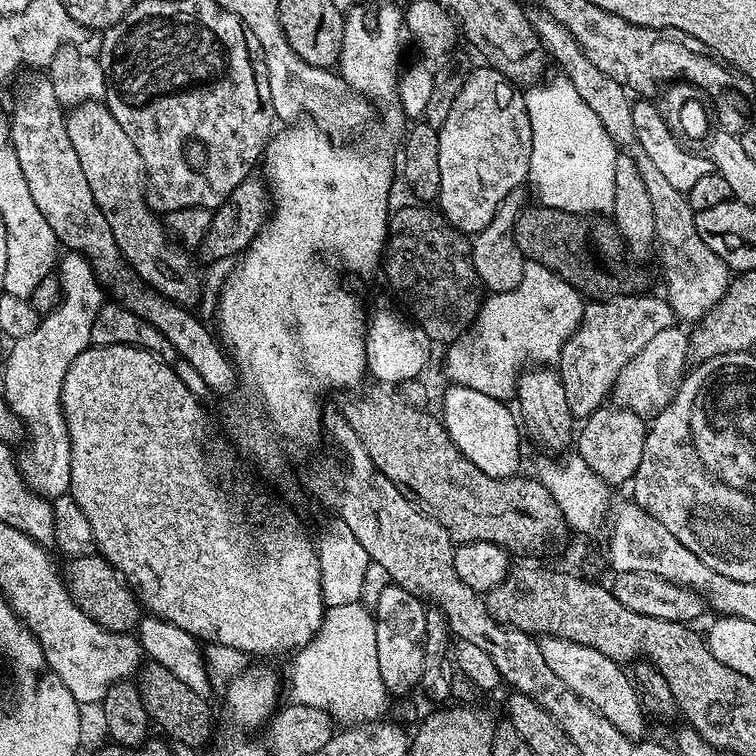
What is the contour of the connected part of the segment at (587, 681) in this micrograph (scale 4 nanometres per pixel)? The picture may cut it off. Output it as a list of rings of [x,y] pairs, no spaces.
[[[545,636],[540,640],[542,658],[546,658],[546,666],[578,694],[592,708],[597,708],[606,718],[606,722],[614,722],[622,734],[633,738],[640,738],[645,735],[644,720],[646,713],[640,705],[640,696],[636,687],[632,684],[632,677],[616,661],[606,658],[606,654],[598,654],[590,646],[575,644],[569,640],[563,640],[557,636]]]

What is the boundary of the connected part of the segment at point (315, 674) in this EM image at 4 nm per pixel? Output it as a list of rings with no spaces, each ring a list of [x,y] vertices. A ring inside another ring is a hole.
[[[364,602],[347,603],[346,606],[328,606],[324,609],[324,622],[320,633],[305,648],[299,649],[291,657],[292,669],[288,672],[288,680],[292,683],[293,704],[309,704],[322,708],[331,714],[341,725],[355,726],[367,724],[381,719],[380,716],[388,708],[390,693],[383,684],[378,666],[377,635],[375,633],[376,618],[373,609]]]

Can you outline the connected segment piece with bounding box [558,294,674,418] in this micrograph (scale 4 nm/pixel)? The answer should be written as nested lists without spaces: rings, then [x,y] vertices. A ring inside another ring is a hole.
[[[660,294],[659,296],[648,295],[611,296],[609,300],[592,300],[585,303],[580,325],[562,346],[558,361],[560,381],[566,390],[566,402],[570,402],[573,417],[586,418],[594,414],[594,410],[601,408],[609,399],[612,386],[622,366],[626,366],[626,362],[630,362],[630,358],[634,358],[634,354],[638,354],[638,350],[642,350],[642,346],[646,346],[646,342],[650,342],[654,334],[673,327],[674,315],[667,299]]]

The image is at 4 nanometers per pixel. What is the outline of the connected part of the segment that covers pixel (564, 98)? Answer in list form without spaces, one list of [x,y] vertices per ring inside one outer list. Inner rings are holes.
[[[556,74],[553,80],[547,80],[533,83],[532,89],[524,92],[532,131],[527,183],[532,184],[543,207],[581,214],[611,213],[618,146],[567,76]]]

